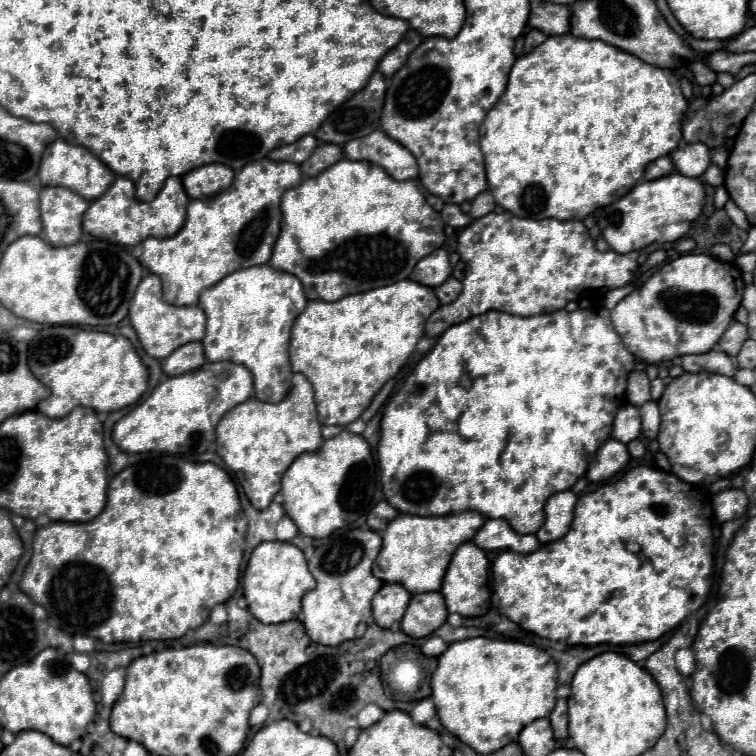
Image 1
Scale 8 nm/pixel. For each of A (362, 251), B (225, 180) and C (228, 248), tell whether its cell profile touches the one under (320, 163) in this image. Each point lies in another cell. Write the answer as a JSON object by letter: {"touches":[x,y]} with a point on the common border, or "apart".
{"A":{"touches":[325,168]},"B":"apart","C":{"touches":[300,171]}}

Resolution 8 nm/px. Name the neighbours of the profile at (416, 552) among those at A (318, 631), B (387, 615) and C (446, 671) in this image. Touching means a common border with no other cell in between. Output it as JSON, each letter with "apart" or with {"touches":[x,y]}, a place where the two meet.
{"A":{"touches":[375,560]},"B":{"touches":[400,584]},"C":"apart"}

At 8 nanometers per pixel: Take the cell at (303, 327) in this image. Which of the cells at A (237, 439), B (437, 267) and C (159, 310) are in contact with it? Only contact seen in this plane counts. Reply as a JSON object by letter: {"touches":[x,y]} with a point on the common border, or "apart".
{"A":{"touches":[313,395]},"B":{"touches":[420,283]},"C":"apart"}

